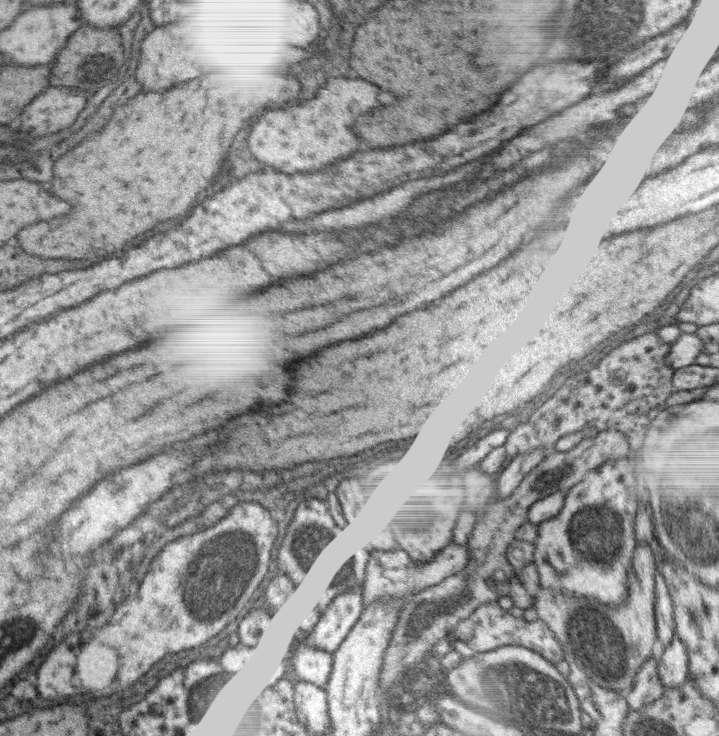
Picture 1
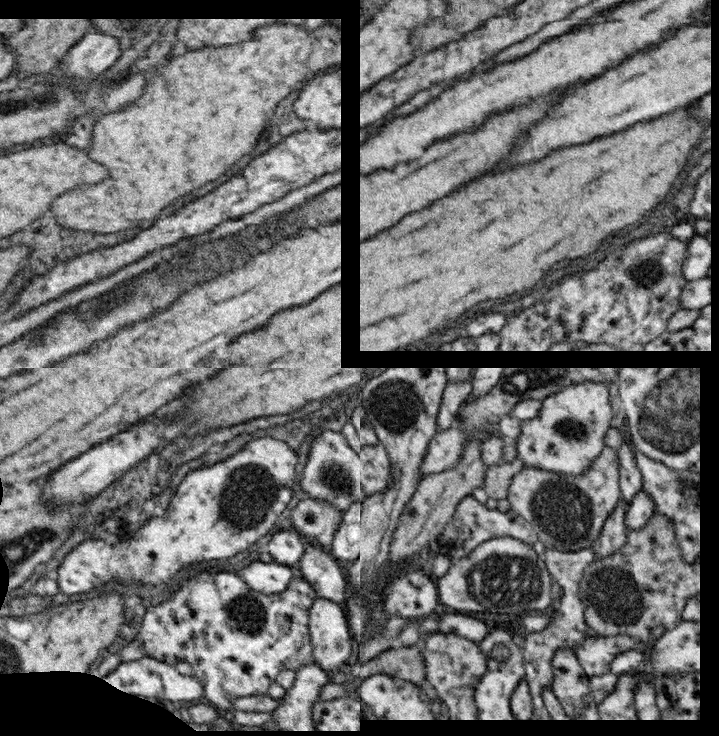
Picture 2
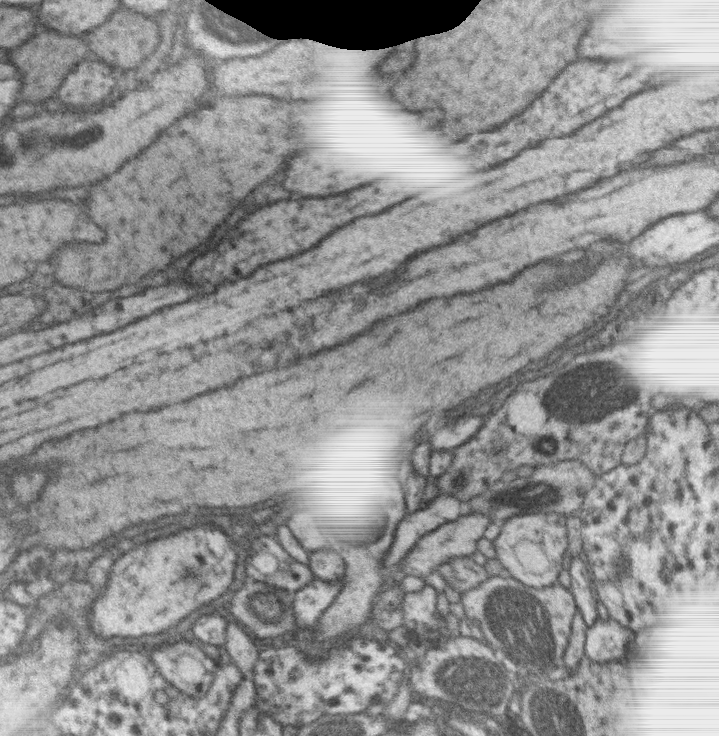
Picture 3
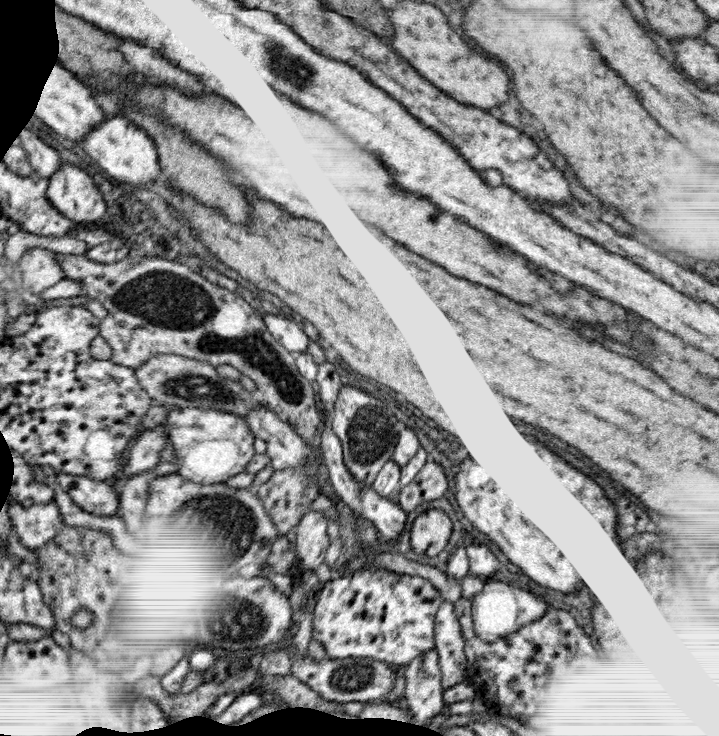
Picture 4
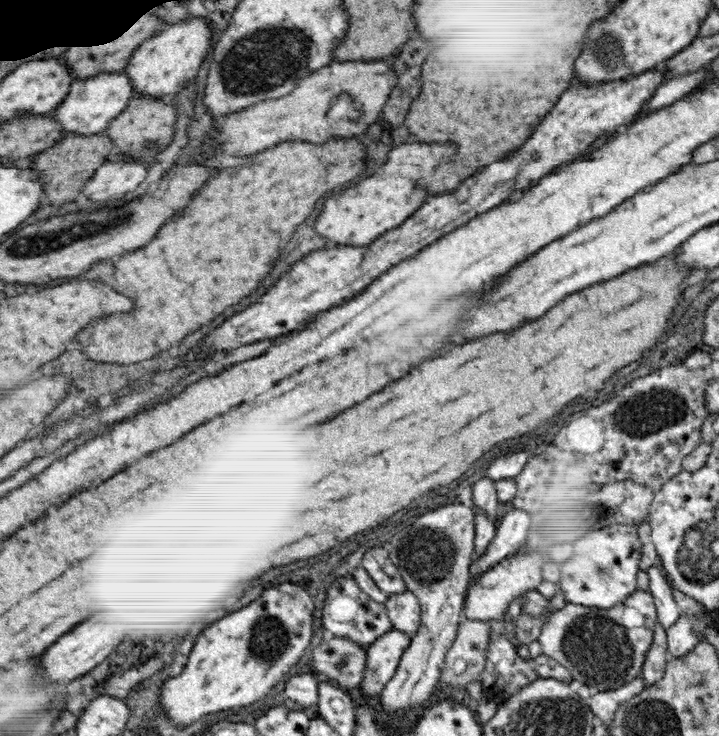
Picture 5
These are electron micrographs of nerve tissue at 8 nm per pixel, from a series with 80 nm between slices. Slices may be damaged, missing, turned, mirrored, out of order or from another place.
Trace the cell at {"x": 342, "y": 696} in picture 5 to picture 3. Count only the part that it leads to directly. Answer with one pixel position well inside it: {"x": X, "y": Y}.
{"x": 239, "y": 644}

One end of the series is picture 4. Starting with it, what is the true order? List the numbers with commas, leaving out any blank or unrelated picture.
4, 3, 5, 2, 1

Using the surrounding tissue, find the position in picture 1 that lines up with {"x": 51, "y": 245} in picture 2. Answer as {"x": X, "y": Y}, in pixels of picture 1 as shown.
{"x": 22, "y": 268}

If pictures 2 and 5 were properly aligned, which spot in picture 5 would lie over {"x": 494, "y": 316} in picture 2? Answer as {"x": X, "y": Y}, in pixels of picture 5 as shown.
{"x": 509, "y": 463}

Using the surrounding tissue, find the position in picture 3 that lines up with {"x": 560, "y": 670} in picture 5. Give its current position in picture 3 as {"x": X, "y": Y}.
{"x": 485, "y": 635}

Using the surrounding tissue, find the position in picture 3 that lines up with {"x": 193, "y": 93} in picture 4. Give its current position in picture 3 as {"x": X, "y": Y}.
{"x": 595, "y": 191}

